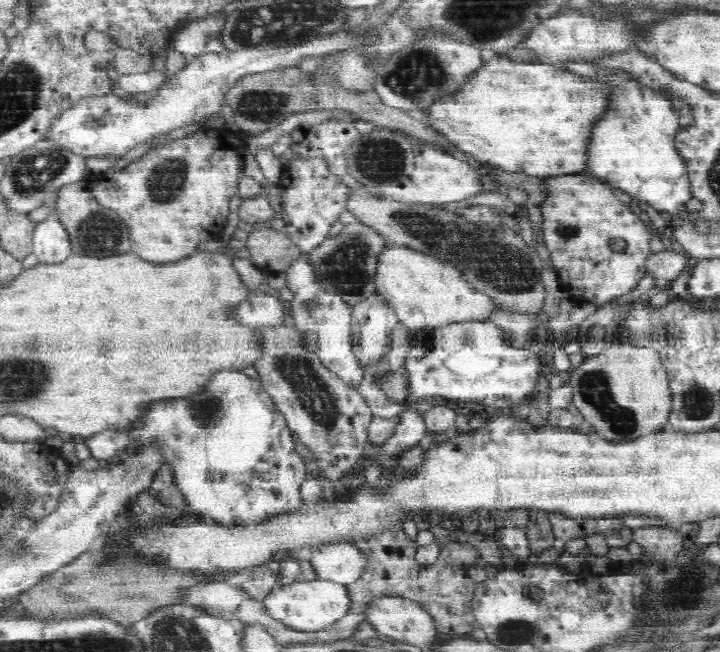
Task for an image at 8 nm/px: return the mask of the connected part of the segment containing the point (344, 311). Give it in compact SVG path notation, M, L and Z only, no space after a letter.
M300 257L286 271L287 287L294 292L295 297L289 303L291 316L295 319L296 329L302 334L302 346L314 353L322 364L340 376L351 386L358 386L363 380L363 371L358 365L358 359L352 353L350 342L350 305L338 295L328 294L314 285L310 263Z

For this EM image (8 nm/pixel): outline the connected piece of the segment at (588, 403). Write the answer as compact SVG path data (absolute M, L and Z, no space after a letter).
M624 336L620 342L610 345L600 354L585 359L580 366L571 369L570 373L568 384L574 389L573 403L598 431L598 435L607 441L613 444L634 442L633 440L637 438L659 433L664 424L668 424L670 414L673 412L668 367L652 349L632 346Z

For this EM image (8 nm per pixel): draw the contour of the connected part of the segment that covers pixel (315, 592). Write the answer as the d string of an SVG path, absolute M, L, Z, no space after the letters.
M314 579L311 581L290 583L289 585L276 586L265 596L265 607L268 612L284 624L296 630L322 630L337 620L344 618L351 605L351 596L347 585Z

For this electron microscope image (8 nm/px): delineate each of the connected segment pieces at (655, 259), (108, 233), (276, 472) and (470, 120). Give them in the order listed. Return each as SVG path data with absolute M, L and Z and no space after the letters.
M680 248L673 251L662 251L654 253L647 262L647 270L656 278L665 280L676 280L680 274L692 267L694 263L692 256L683 252Z
M70 182L56 190L54 212L68 233L68 240L74 253L102 258L112 254L122 254L131 250L128 230L115 210L102 206L90 193L89 186L83 183Z
M222 371L214 375L210 386L202 394L154 406L148 418L144 418L134 430L104 430L84 438L84 444L90 449L92 457L108 459L123 452L129 443L138 440L146 444L155 436L160 443L164 443L167 462L175 472L175 483L195 512L212 517L220 527L248 528L263 525L272 518L306 506L299 491L306 478L306 469L295 450L293 433L260 381L252 380L243 372Z
M488 56L487 63L453 97L436 103L425 119L456 146L456 153L467 152L476 160L488 160L508 172L546 177L582 173L589 164L593 130L611 109L615 86L597 78L576 74L560 65L544 61L513 61Z

